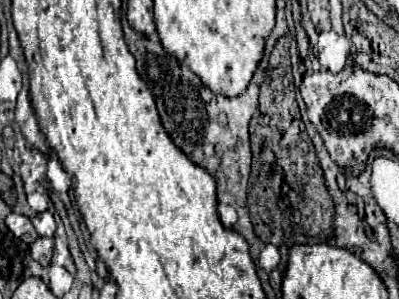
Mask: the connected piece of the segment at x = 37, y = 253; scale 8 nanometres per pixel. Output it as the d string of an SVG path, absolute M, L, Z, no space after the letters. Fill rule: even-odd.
M38 238L38 240L30 246L32 258L34 258L38 264L42 264L42 266L48 266L48 264L50 264L52 250L54 250L54 238Z

